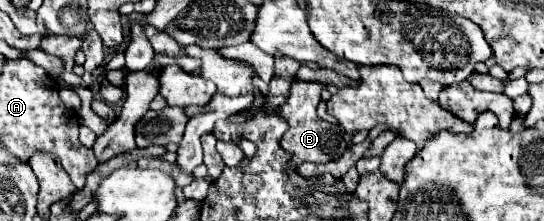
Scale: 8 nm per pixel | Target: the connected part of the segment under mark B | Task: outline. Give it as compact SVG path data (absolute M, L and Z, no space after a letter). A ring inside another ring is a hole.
M294 79L286 103L278 109L280 117L288 123L288 131L284 133L280 147L286 153L290 153L290 161L288 161L290 167L298 167L302 163L324 165L346 153L344 131L338 125L332 125L316 115L316 107L320 103L320 91L322 91L322 87L318 83L306 83L306 81Z

